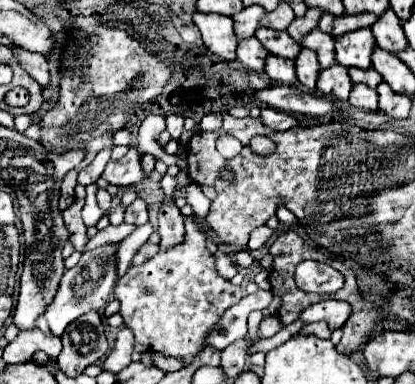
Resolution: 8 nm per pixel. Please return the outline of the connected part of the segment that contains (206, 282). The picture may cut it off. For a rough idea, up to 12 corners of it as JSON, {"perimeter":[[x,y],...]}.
{"perimeter":[[205,235],[129,267],[115,285],[137,353],[189,367],[243,289]]}

